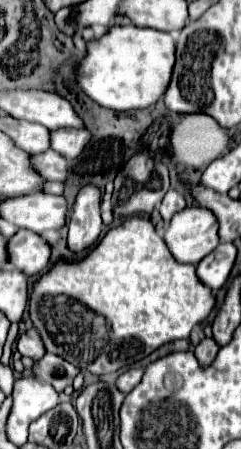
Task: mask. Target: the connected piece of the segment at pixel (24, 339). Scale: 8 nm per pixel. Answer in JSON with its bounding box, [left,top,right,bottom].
[16,329,46,361]

